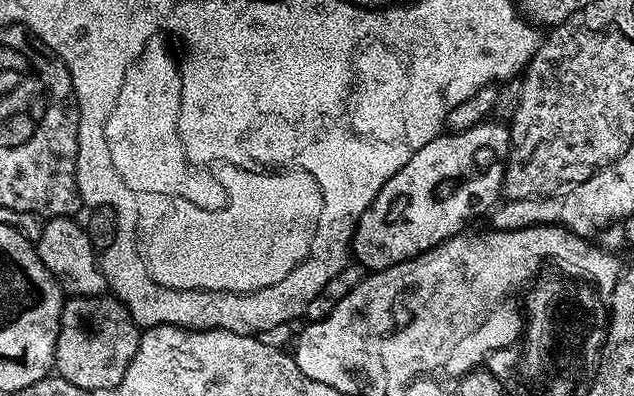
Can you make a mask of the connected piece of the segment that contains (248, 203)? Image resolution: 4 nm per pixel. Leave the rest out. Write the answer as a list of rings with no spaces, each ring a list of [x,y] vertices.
[[[290,167],[279,177],[270,177],[270,181],[262,177],[262,185],[228,184],[228,197],[234,200],[234,205],[230,205],[226,213],[198,213],[198,209],[190,209],[190,205],[174,205],[174,213],[150,213],[150,217],[142,217],[142,253],[146,253],[146,265],[150,265],[148,273],[154,273],[156,283],[169,289],[201,289],[208,293],[255,293],[264,287],[278,285],[284,275],[291,273],[308,256],[322,214],[322,192],[312,174]]]

